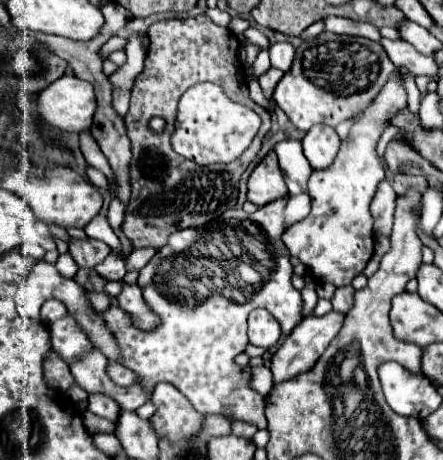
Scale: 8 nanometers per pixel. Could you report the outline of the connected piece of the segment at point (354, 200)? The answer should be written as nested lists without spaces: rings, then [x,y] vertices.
[[[395,70],[375,100],[355,118],[347,138],[341,142],[341,150],[331,164],[331,170],[313,172],[309,178],[311,212],[283,232],[283,242],[289,254],[299,258],[319,282],[347,286],[363,272],[373,256],[375,236],[369,204],[377,184],[385,178],[383,160],[377,156],[375,148],[383,130],[403,112],[403,108],[407,108],[407,90],[399,70]]]

